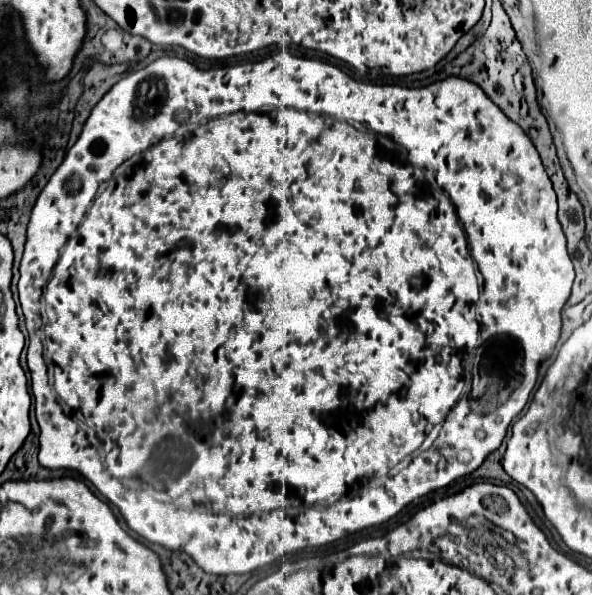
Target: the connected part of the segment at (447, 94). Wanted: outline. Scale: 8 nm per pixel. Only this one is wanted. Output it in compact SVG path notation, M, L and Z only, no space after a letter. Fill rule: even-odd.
M282 49L282 50L279 50L279 51L277 51L277 52L275 52L275 53L273 53L273 54L271 54L271 55L269 55L269 56L268 56L268 57L267 57L267 59L263 59L263 60L262 60L262 61L259 61L259 62L255 62L255 63L243 63L243 64L236 64L236 65L233 65L233 66L222 66L222 65L219 65L219 66L218 66L218 67L216 67L216 66L215 66L215 67L211 67L211 68L210 68L210 69L207 69L207 71L201 71L201 69L197 69L197 67L195 67L195 65L191 65L191 63L190 63L190 62L189 62L189 61L188 61L188 60L187 60L187 59L183 59L183 58L179 58L179 57L159 57L159 59L155 59L155 61L153 61L153 62L152 62L152 63L149 63L149 65L147 65L147 67L145 67L145 69L139 69L139 71L133 71L133 73L131 73L131 75L127 75L127 77L123 77L123 79L121 79L121 81L117 81L117 83L115 83L115 85L113 85L113 87L111 87L111 89L109 89L109 91L107 91L107 93L105 93L105 95L103 95L103 99L101 99L101 101L99 101L99 103L97 103L97 105L95 105L95 107L93 107L93 111L91 111L91 115L89 115L89 119L87 119L87 121L85 121L85 125L83 125L83 131L81 131L81 135L79 135L79 139L77 139L77 143L75 143L75 145L73 145L73 147L71 147L71 149L69 149L69 153L67 153L67 155L65 155L65 159L63 159L63 163L61 163L61 165L59 165L59 169L57 169L57 171L55 171L55 173L53 173L53 177L51 177L51 179L49 179L49 183L47 183L47 185L45 185L45 189L43 189L43 191L41 191L41 193L39 193L39 197L37 197L37 201L35 201L35 207L33 207L33 211L31 211L31 221L29 221L29 227L27 227L27 243L25 243L25 253L23 253L23 259L21 259L21 267L19 267L19 271L21 271L21 279L19 279L19 301L21 301L21 307L23 307L23 315L25 315L25 327L27 327L27 333L29 333L29 349L27 349L27 365L29 365L29 371L31 371L31 391L33 391L33 395L35 395L35 413L37 413L37 423L39 423L39 429L41 429L41 435L39 435L39 463L41 463L41 465L43 465L43 467L49 467L49 469L61 469L61 467L63 467L63 469L73 469L73 471L79 471L79 473L81 473L81 475L83 475L83 477L85 477L85 479L87 479L87 481L91 481L91 483L93 483L93 485L95 485L95 487L97 487L97 489L99 489L99 491L101 491L101 495L103 495L103 497L107 497L107 499L109 499L109 501L111 501L111 503L113 503L113 505L117 505L117 507L119 507L119 511L121 511L121 515L123 515L123 517L125 517L125 521L127 521L127 525L129 525L129 527L131 527L131 529L133 529L133 531L135 531L135 533L139 533L139 535L141 535L141 537L145 537L145 539L147 539L147 541L151 541L151 543L159 543L159 545L163 545L163 547L167 547L167 549L173 549L173 551L177 551L177 549L179 549L179 551L185 551L185 553L189 553L189 555L191 555L191 557L193 557L193 559L195 559L195 563L197 563L197 565L199 565L199 567L201 567L201 569L203 569L203 571L207 571L207 573L215 573L215 575L229 575L229 573L249 573L249 571L253 571L253 569L257 569L257 567L263 567L263 565L269 565L269 563L273 563L273 561L277 561L277 559L279 559L279 557L283 557L283 555L287 555L287 553L293 553L293 551L294 551L294 552L297 552L297 551L299 551L299 549L305 549L305 547L319 547L319 545L327 545L327 543L331 543L331 541L337 541L337 539L341 539L341 537L347 537L347 535L351 535L351 533L355 533L355 531L361 531L361 529L365 529L365 527L373 527L373 525L379 525L379 523L383 523L383 521L387 521L387 519L391 519L391 517L393 517L393 515L397 515L397 513L399 513L399 511L401 511L401 509L403 509L403 507L405 507L405 505L409 505L409 503L411 503L411 501L413 501L413 499L417 499L417 497L423 497L423 495L427 495L427 493L429 493L429 491L435 491L435 489L441 489L441 487L445 487L445 485L449 485L449 483L451 483L451 481L455 481L455 479L457 479L457 477L461 477L461 475L467 475L467 473L473 473L473 471L475 471L475 469L477 469L477 467L479 467L479 465L481 465L481 463L483 463L483 461L485 461L485 457L487 457L487 455L489 455L489 453L491 453L491 451L495 451L495 449L497 449L497 447L499 447L499 445L501 445L501 444L502 444L502 443L503 443L503 439L504 439L504 438L505 438L505 436L506 436L506 433L507 433L507 430L508 430L508 427L509 427L509 426L510 426L510 425L511 425L511 424L512 424L512 422L513 422L513 419L514 419L514 418L515 418L515 415L517 415L517 413L519 413L519 411L521 411L521 409L523 409L523 407L525 407L525 403L527 403L527 399L529 399L529 395L531 395L531 389L533 389L533 387L535 387L535 383L537 383L537 371L539 371L539 363L541 363L541 361L543 361L543 359L547 359L547 357L549 357L549 355L551 355L551 353L553 353L553 349L555 349L555 343L557 343L557 339L559 339L559 331L561 331L561 307L563 307L563 305L565 305L565 301L567 301L567 299L569 299L569 293L571 293L571 285L573 285L573 277L575 277L575 273L573 273L573 263L571 263L571 257L569 257L569 253L567 253L567 247L565 247L565 235L563 235L563 229L561 229L561 225L559 225L559 221L557 221L557 197L555 197L555 191L553 191L553 187L551 187L551 181L549 181L549 177L547 177L547 173L545 173L545 169L543 169L543 163L541 163L541 161L539 161L539 155L537 155L537 149L535 149L535 147L533 147L533 145L531 145L531 141L529 141L529 137L527 137L527 135L525 135L525 133L523 133L523 129L519 129L519 125L515 125L515 123L513 123L513 121L509 121L509 119L507 119L507 117L505 117L505 115L503 115L503 111L501 111L501 109L499 109L499 107L495 107L495 105L493 105L493 101L491 101L491 99L489 99L489 97L487 97L487 95L485 95L485 91L483 91L483 89L479 89L479 85L475 85L475 83L471 83L471 81L467 81L467 79L461 79L461 77L447 77L447 78L445 78L445 79L443 79L443 81L437 81L437 82L435 82L435 83L433 83L433 85L427 85L427 86L425 86L425 87L419 87L419 88L409 88L409 87L403 87L403 86L400 86L400 85L395 85L395 84L393 84L393 85L379 85L379 84L374 84L374 83L365 83L365 82L362 82L362 81L359 81L359 80L355 80L355 79L353 79L353 78L351 78L351 77L349 77L349 75L345 75L345 73L344 73L344 72L343 72L343 71L342 71L342 70L341 70L341 69L339 69L339 68L338 68L338 67L335 67L335 65L333 65L333 64L331 64L331 63L329 63L329 62L327 62L327 61L323 61L323 60L321 60L321 61L319 61L319 60L317 60L317 59L312 59L312 58L306 58L306 57L301 57L301 56L295 56L295 55L293 55L293 54L291 54L291 52L289 52L289 51L288 51L288 50L286 50L286 49ZM187 113L189 113L189 119L187 119L187 121L177 121L177 119L175 119L175 115L187 115ZM389 135L397 135L397 143L395 143L395 141L393 141L393 139L391 139L391 137L389 137ZM73 175L75 175L75 177L79 177L79 179L81 179L81 189L79 189L79 191L77 191L77 193L69 193L69 191L67 191L67 187L65 187L65 185L67 185L67 181L69 181L69 179L71 179L71 177L73 177ZM431 189L443 189L443 191L445 191L445 193L447 193L447 195L449 195L449 197L447 197L447 199L449 199L449 205L451 205L451 207L447 207L447 205L445 205L445 207L437 207L437 209L435 209L435 213L433 213L433 209L431 209L431 193L433 193L433 191L431 191ZM473 259L475 259L475 263L477 263L477 267L479 267L479 271L481 271L481 275L483 275L483 297L479 297L479 287L477 287L477 277L475 277L475 273L473 273ZM45 283L47 283L47 289L45 289L45 301L47 301L47 325L45 325L45 345L43 345L43 299L41 299L41 295L43 295L43 287L45 287ZM475 303L479 303L479 315L481 315L481 323L479 323L479 321L477 321L477 313L475 313ZM45 349L49 349L49 351L51 351L51 359L53 359L53 363L55 363L55 369L53 369L53 375L55 375L55 379L53 379L53 387L51 387L51 385L49 385L49 375L47 375L47 361L45 361L45 357L43 357L43 351L45 351ZM471 351L475 351L475 363L473 363L473 369L471 369L471 381L469 381L469 385L467 385L467 389L465 389L465 391L463 391L463 397L459 397L459 395L461 395L461 367L465 367L465 361L467 361L467 357L469 357L469 355L471 355ZM501 393L503 393L503 395L505 395L505 393L507 393L507 395L505 395L505 397L503 397L503 401L501 401L501 403L499 403L499 407L497 407L497 409L495 409L495 405L493 405L493 403L495 403L495 401L491 401L491 395L497 395L497 397L499 397L499 395L501 395ZM59 401L65 401L65 403L67 403L67 405L69 405L69 409L71 409L71 417L69 417L69 415L67 415L67 413L65 413L65 411L63 411L63 407L61 407L61 403L59 403ZM75 421L83 421L83 423L85 423L85 425L87 425L87 427L91 427L91 429L93 429L93 431L95 431L95 433L97 433L97 435L109 435L109 431L111 431L111 429L119 429L119 431L123 431L123 429L125 429L125 431L123 431L123 433L133 433L133 431L143 431L143 433L141 433L141 435L139 435L139 433L135 433L135 441L131 441L131 437L127 437L127 441L123 441L123 445L139 445L139 449L143 449L143 441L149 441L149 449L163 449L163 451L171 451L171 461L175 461L175 463L179 463L179 467L175 467L175 465L171 465L171 463L163 463L163 451L151 451L151 453L153 453L153 455L149 455L149 453L143 453L143 489L147 489L147 487L151 487L151 489L153 489L153 485L155 485L155 487L157 487L157 489L159 489L159 491L165 491L165 493L167 493L167 495L169 495L169 497L171 497L171 503L173 503L173 505L171 505L171 503L163 503L163 501L157 501L157 499L153 499L153 497L151 497L151 495L149 495L149 493L147 493L147 491L143 491L143 489L139 489L139 487L127 487L127 485L125 485L125 483L123 483L123 481L121 481L121 479L117 479L117 477L113 477L113 475L111 475L111 473L109 473L109 471L107 471L107 469L105 469L105 467L103 467L103 463L101 463L101 459L99 459L99 455L97 455L97 449L95 449L95 447L91 447L91 445L89 445L89 441L87 441L87 435L85 435L85 431L83 431L83 429L79 429L79 425L77 425L77 423L75 423ZM441 421L443 421L443 429L441 429L441 433L439 433L439 437L437 437L437 441L435 441L435 443L433 443L433 445L431 445L431 449L427 449L427 451L423 451L423 452L416 452L416 451L417 451L417 450L418 450L418 449L419 449L419 448L420 448L420 447L421 447L421 443L423 443L423 441L425 441L425 437L427 437L427 435L429 435L429 431L431 431L431 429L433 429L433 427L435 427L435 425L437 425L437 423L441 423ZM361 485L365 485L365 487L363 487L363 489L361 489L361 493L359 493L359 495L349 495L349 493L355 493L355 489L359 489L359 487L361 487ZM271 509L301 509L301 511L297 511L297 513L295 513L295 511L285 511L285 513L271 513Z

